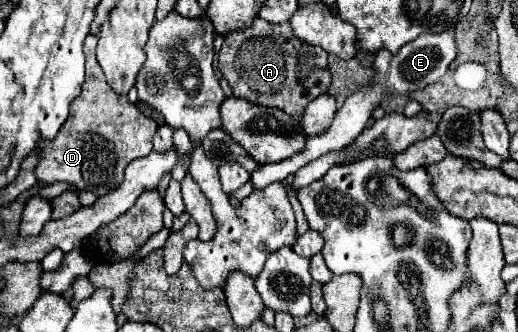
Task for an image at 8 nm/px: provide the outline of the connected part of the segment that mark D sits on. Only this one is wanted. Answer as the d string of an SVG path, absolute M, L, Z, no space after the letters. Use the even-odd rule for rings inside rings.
M97 36L85 38L85 58L87 74L83 82L83 92L73 100L69 118L61 126L53 140L39 142L33 152L39 162L35 166L35 178L41 184L67 182L77 192L91 192L97 198L109 194L123 182L125 168L137 156L147 156L153 150L153 136L157 132L157 122L147 118L137 110L135 104L121 96L105 84L105 74L95 58Z

